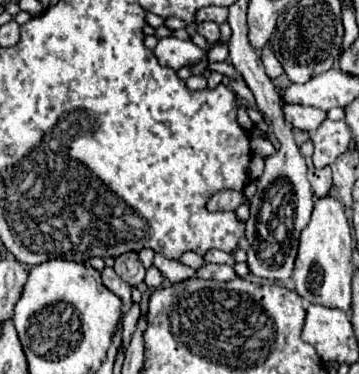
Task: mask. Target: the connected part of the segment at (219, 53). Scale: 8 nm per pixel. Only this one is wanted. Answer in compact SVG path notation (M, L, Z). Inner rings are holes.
M218 40L218 42L210 44L210 48L208 48L208 60L210 62L222 62L226 58L228 58L228 44L226 42Z

